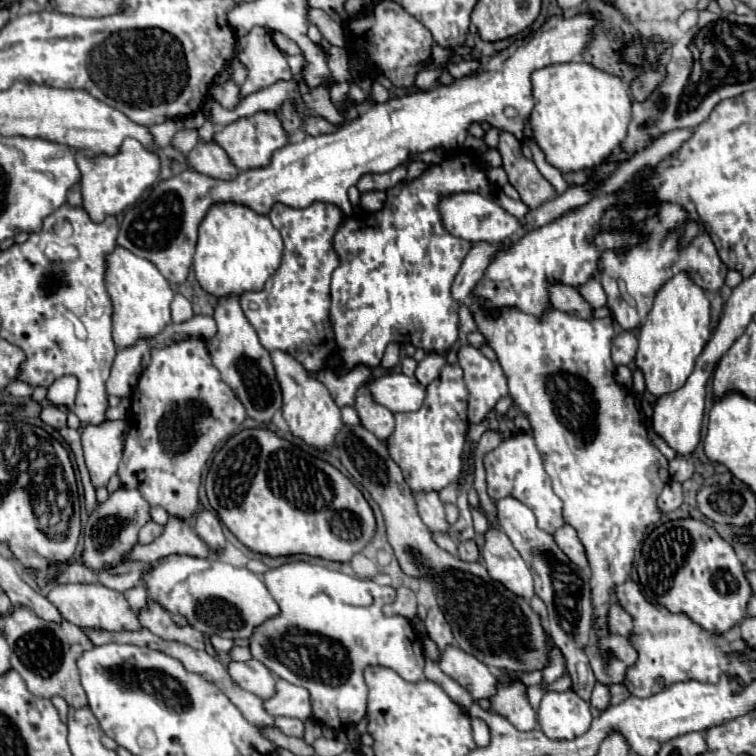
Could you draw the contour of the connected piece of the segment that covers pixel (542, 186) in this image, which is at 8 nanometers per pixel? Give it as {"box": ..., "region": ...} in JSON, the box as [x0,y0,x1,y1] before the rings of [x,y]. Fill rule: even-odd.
{"box":[497,133,557,209],"region":[[[501,133],[497,149],[503,157],[503,169],[509,183],[519,191],[521,201],[529,209],[537,209],[557,195],[553,185],[539,173],[537,165],[521,155],[521,143],[511,133]]]}

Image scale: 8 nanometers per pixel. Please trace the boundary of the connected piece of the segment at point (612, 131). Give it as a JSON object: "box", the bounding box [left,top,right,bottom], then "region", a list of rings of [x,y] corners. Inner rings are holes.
{"box":[529,61,631,175],"region":[[[569,61],[535,71],[531,75],[531,81],[535,107],[531,111],[529,125],[533,131],[533,139],[545,153],[547,163],[557,167],[563,175],[595,167],[597,163],[601,163],[601,159],[605,159],[605,155],[617,149],[617,143],[621,143],[621,139],[625,139],[625,131],[631,119],[631,97],[619,77],[599,71],[583,61]]]}

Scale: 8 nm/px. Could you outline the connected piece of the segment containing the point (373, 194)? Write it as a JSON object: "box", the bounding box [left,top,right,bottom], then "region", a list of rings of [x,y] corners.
{"box":[361,191,385,213],"region":[[[369,191],[369,193],[363,193],[361,195],[361,209],[373,213],[373,211],[379,211],[383,207],[383,201],[385,201],[385,193],[383,191]]]}

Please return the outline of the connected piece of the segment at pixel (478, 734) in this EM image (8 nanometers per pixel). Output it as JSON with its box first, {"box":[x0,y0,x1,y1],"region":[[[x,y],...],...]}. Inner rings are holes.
{"box":[471,719,490,747],"region":[[[473,719],[471,725],[473,725],[473,737],[475,737],[477,747],[487,747],[490,742],[490,732],[489,727],[485,725],[485,721],[481,721],[481,719]]]}

